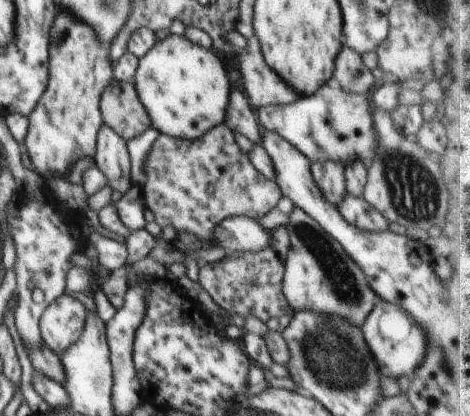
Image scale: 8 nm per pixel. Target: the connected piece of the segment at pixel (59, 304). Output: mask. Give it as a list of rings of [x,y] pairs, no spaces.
[[[64,293],[45,308],[39,320],[41,340],[57,354],[75,344],[84,332],[88,310],[73,296]]]

